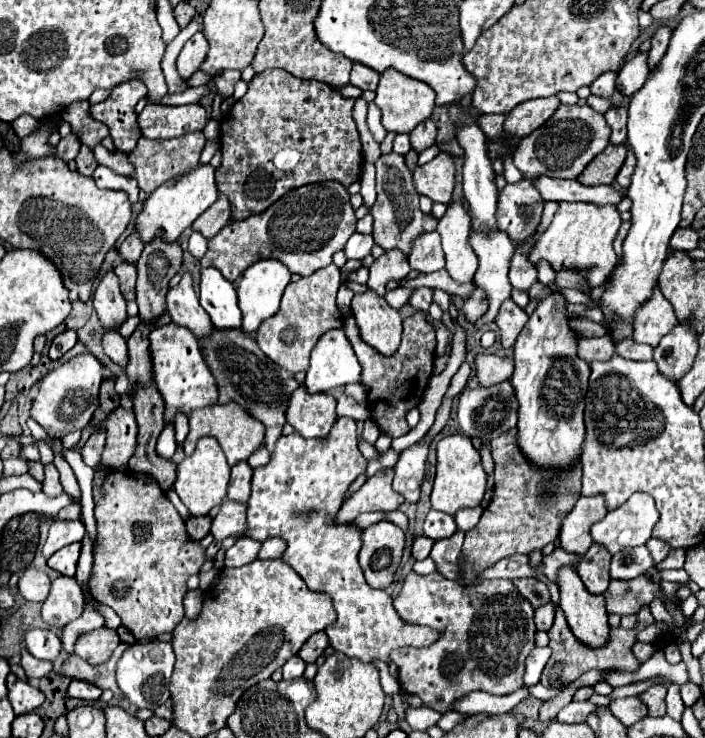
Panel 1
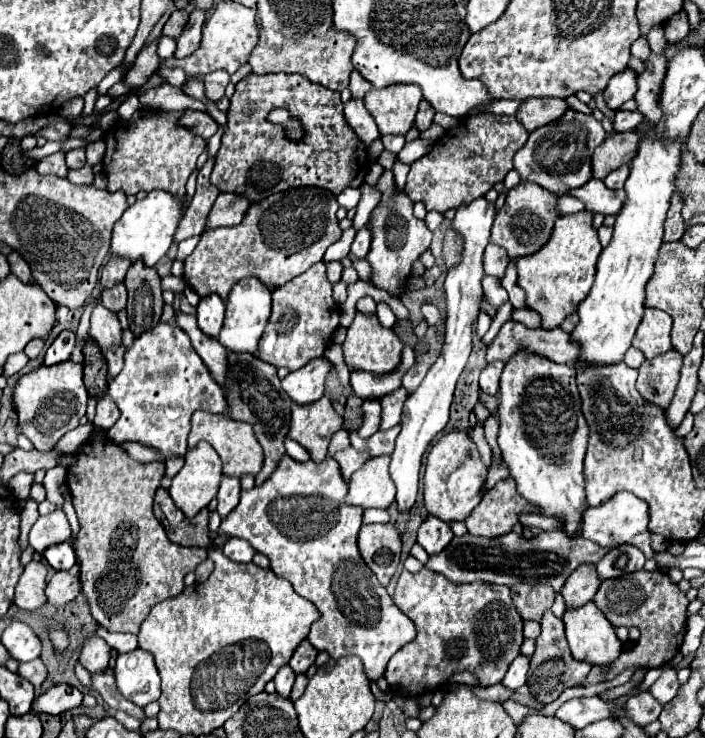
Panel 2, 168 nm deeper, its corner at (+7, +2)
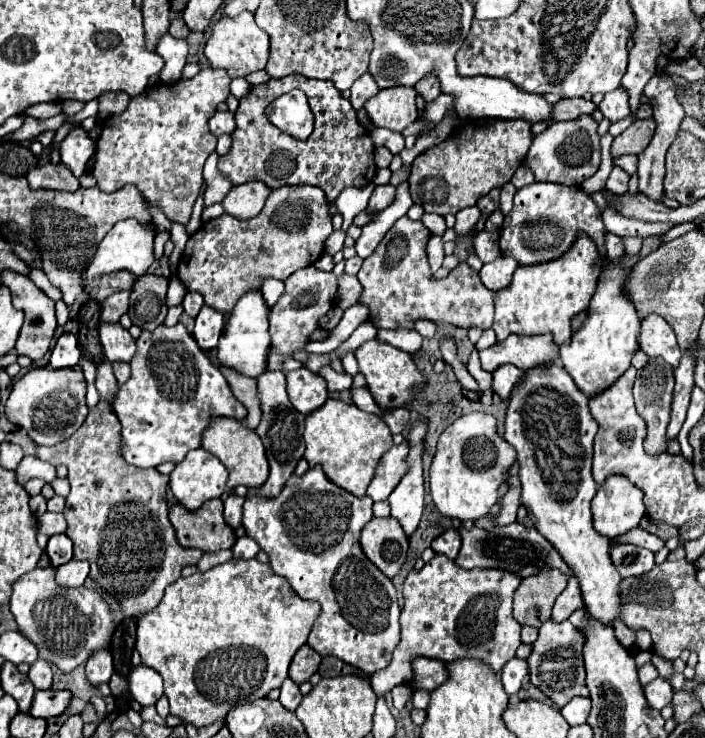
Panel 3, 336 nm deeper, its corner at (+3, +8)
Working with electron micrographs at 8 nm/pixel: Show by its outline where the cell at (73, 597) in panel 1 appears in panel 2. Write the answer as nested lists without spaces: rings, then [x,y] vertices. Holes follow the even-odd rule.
[[[55,572],[55,576],[49,580],[45,588],[47,600],[55,608],[75,600],[79,592],[81,592],[81,580],[75,572]]]

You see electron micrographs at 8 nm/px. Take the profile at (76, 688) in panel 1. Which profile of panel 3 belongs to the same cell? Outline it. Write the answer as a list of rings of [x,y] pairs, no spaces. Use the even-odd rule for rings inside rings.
[[[37,690],[29,714],[45,720],[51,716],[59,716],[69,706],[71,698],[73,694],[69,690]]]

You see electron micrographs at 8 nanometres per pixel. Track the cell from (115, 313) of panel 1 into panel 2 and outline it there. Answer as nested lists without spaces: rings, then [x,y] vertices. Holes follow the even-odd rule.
[[[97,302],[97,308],[91,314],[91,328],[89,336],[101,346],[101,350],[109,350],[111,346],[121,344],[123,328],[117,320],[117,314],[109,312],[107,308],[101,308],[101,302]]]

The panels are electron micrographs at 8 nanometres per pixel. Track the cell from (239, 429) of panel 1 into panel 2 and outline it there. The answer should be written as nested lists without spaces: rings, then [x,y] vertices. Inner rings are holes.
[[[195,412],[191,418],[191,432],[189,432],[189,448],[197,446],[201,440],[209,442],[215,452],[219,454],[223,462],[223,474],[225,476],[257,476],[257,472],[263,468],[263,452],[261,446],[257,444],[257,438],[253,436],[253,430],[249,424],[237,422],[233,418],[225,418],[221,414],[211,414],[211,412]]]

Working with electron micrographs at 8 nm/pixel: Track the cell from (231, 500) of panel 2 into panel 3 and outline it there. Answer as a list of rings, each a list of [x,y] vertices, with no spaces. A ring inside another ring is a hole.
[[[233,490],[229,492],[227,500],[225,500],[225,510],[223,510],[223,516],[225,516],[225,522],[231,526],[231,528],[237,528],[241,524],[241,514],[243,514],[243,498],[237,496]]]

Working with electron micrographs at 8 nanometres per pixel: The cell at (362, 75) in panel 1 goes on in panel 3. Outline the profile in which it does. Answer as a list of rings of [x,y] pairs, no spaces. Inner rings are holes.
[[[365,72],[361,78],[357,78],[355,80],[355,84],[351,86],[351,104],[353,104],[353,108],[355,110],[359,110],[359,108],[363,108],[363,104],[371,98],[371,96],[375,96],[379,92],[379,88],[377,88],[377,84],[373,82],[373,76],[369,74],[369,72]]]

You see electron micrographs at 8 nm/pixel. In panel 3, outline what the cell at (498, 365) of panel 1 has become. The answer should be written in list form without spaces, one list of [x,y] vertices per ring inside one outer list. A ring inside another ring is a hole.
[[[499,366],[493,372],[493,392],[497,392],[503,400],[509,398],[513,386],[523,378],[523,372],[517,366]]]

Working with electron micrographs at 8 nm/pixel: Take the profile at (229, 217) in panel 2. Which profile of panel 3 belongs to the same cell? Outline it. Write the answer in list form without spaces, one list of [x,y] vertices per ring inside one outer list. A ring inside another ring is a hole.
[[[245,182],[245,184],[233,186],[225,194],[221,204],[225,212],[235,216],[237,220],[249,220],[261,212],[269,192],[271,190],[263,182]]]

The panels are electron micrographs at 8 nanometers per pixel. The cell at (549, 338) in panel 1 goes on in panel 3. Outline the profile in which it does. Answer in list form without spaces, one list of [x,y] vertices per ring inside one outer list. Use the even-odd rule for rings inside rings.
[[[535,366],[525,370],[523,380],[513,388],[511,398],[507,400],[505,416],[505,434],[503,438],[515,448],[521,480],[521,504],[527,508],[527,516],[533,520],[533,526],[545,534],[545,538],[559,550],[563,560],[569,564],[571,572],[581,582],[581,592],[585,608],[589,614],[605,624],[613,624],[619,612],[619,582],[615,566],[609,558],[609,538],[595,532],[591,524],[591,500],[597,492],[597,484],[591,476],[591,454],[593,438],[597,434],[597,422],[591,418],[587,408],[587,398],[577,390],[577,384],[563,366]]]

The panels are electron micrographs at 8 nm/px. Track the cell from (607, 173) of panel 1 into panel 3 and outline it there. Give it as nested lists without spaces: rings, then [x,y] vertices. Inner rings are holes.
[[[635,120],[623,134],[619,134],[611,144],[611,156],[623,156],[623,154],[641,154],[655,132],[655,120]]]

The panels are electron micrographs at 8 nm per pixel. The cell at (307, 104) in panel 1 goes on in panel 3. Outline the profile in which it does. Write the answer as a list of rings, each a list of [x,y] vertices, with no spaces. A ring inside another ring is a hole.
[[[293,74],[289,78],[271,78],[265,84],[251,86],[249,94],[239,100],[239,108],[235,112],[235,132],[231,150],[219,158],[219,172],[229,178],[233,184],[243,184],[249,180],[261,180],[271,190],[293,184],[313,184],[319,186],[329,202],[335,202],[339,192],[347,186],[365,186],[375,176],[373,162],[373,140],[369,132],[357,122],[357,114],[347,98],[333,86],[329,80],[313,80],[301,74]],[[299,88],[307,94],[307,100],[315,112],[315,132],[305,142],[295,140],[275,128],[265,116],[265,108],[285,92]],[[261,138],[269,142],[271,148],[287,150],[291,154],[261,154]]]

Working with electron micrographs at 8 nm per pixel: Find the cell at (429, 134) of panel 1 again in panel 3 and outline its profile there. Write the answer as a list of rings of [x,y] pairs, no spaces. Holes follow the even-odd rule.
[[[427,76],[427,78],[423,78],[421,82],[417,82],[415,90],[423,96],[425,102],[433,102],[433,100],[441,94],[441,90],[439,90],[439,80],[437,80],[435,76]]]

